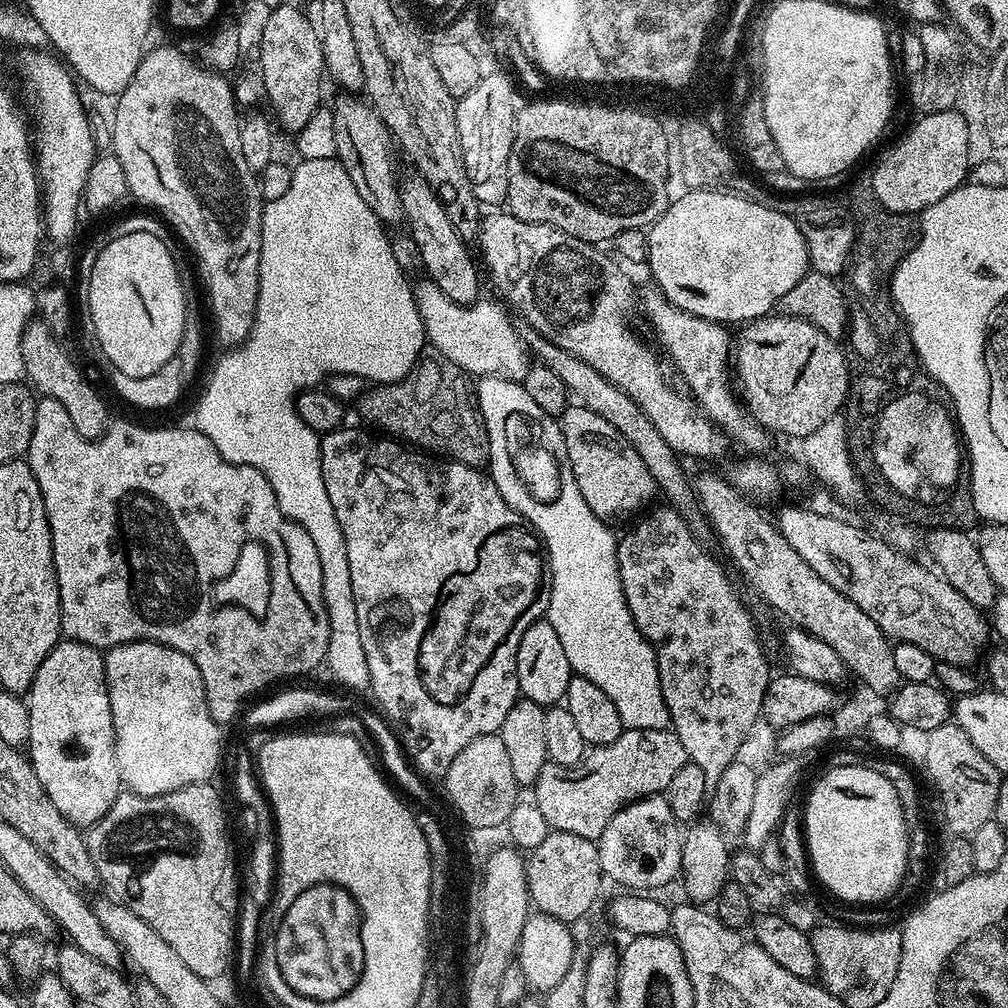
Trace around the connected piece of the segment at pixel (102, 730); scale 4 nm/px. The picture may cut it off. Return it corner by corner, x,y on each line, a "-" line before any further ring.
61,639
38,668
32,687
26,693
26,703
30,710
30,738
26,755
32,762
34,774
38,774
38,782
42,782
46,794
50,794
50,802
58,806
62,818
69,820
76,828
87,830
104,817
110,806
114,806
122,791
101,649
91,648
77,640

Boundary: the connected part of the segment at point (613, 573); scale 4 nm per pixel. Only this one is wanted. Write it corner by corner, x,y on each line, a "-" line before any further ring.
482,376
475,381
474,395
478,401
480,417
484,420
484,431
488,433
490,450
494,454
486,465
490,478
494,486
498,486
502,498
506,498
506,502
513,510
524,515
525,520
539,532
541,540
544,541
550,569
550,584
552,580
552,593
548,596
546,618
554,626
558,639
562,641
562,650
566,650
566,658
573,673
594,682
604,691
606,698
610,698
610,702
614,702
614,707
618,709
618,718
622,718
625,728
668,728
670,724
668,707
660,689
656,652
652,648
652,643
638,630
626,606
620,581
620,567
616,561
618,540
615,535
612,537
613,529
599,520
593,510
590,510
590,506
582,496
582,491
578,488
578,483
570,472
562,476
565,478
564,491
557,509
540,509
540,505
531,505
527,492
520,489
520,484
513,475
509,460
499,455
506,442
506,426
512,416
526,412
540,412
537,403
524,389
523,383
503,380
498,376

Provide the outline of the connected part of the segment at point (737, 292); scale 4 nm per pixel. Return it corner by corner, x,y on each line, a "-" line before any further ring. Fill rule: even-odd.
687,191
682,198
669,203
655,224
647,229
646,235
646,268
652,271
652,276
660,287
657,288
659,295
665,296
683,312
725,326
740,326
749,320
769,315
779,305
782,294
798,286
810,268
808,247
795,219
768,208
766,204
756,204
744,196

